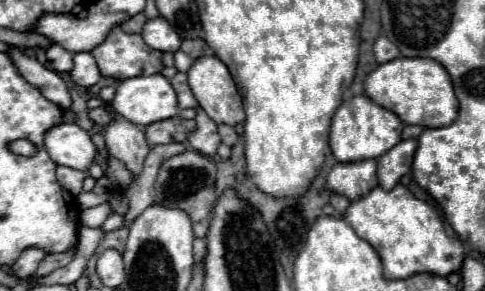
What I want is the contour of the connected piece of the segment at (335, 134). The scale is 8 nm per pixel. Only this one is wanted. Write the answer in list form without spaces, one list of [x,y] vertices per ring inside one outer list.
[[[366,94],[354,96],[340,104],[336,114],[332,116],[330,126],[330,148],[338,162],[350,162],[350,160],[366,160],[366,158],[378,158],[384,152],[388,152],[394,144],[398,144],[402,138],[402,120],[382,108],[380,104],[374,104]]]

